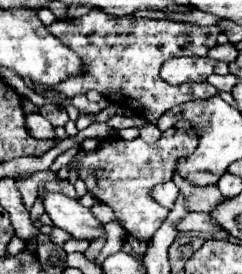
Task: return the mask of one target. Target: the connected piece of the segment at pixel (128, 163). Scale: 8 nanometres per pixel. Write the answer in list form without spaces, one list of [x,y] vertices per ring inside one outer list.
[[[174,128],[162,132],[162,138],[154,144],[146,144],[140,138],[130,142],[120,138],[108,138],[102,140],[94,152],[78,150],[74,166],[78,168],[80,178],[86,182],[88,192],[114,210],[118,222],[126,228],[130,236],[146,244],[168,214],[164,206],[152,200],[150,196],[152,186],[170,180],[176,168],[176,160],[182,156],[190,156],[196,150],[196,146],[198,138],[194,130],[178,132]]]

